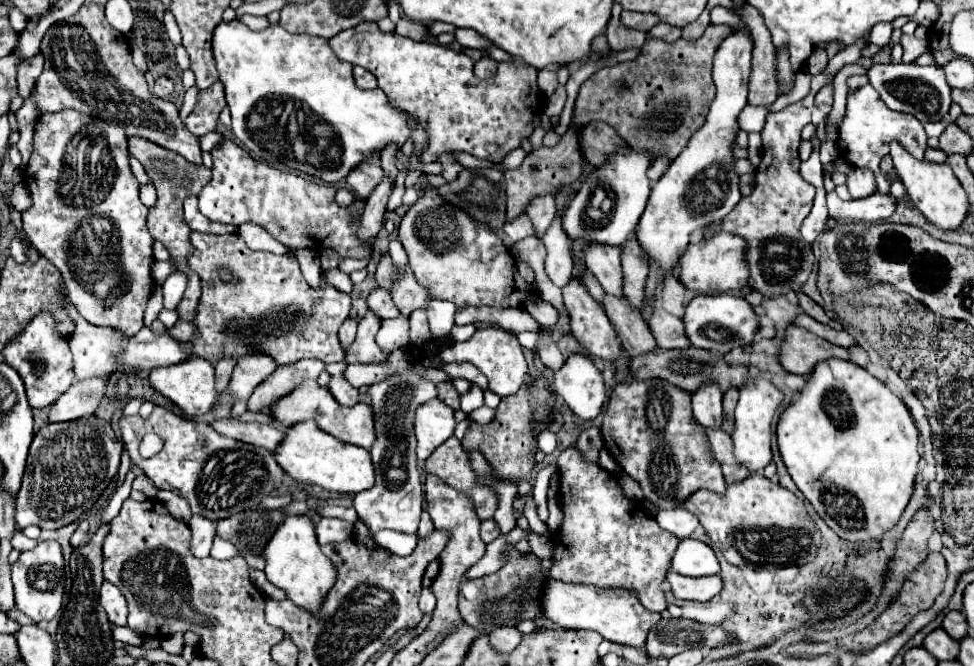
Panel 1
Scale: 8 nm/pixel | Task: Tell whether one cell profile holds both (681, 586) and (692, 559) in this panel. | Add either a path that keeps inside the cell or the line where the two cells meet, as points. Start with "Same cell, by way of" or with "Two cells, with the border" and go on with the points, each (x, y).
Two cells, with the border (670, 570), (673, 570), (675, 573), (678, 573), (682, 576), (698, 578), (719, 574)

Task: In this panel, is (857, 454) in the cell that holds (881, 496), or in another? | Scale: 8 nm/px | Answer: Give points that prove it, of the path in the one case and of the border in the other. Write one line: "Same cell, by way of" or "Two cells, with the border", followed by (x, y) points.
Same cell, by way of (864, 476)

